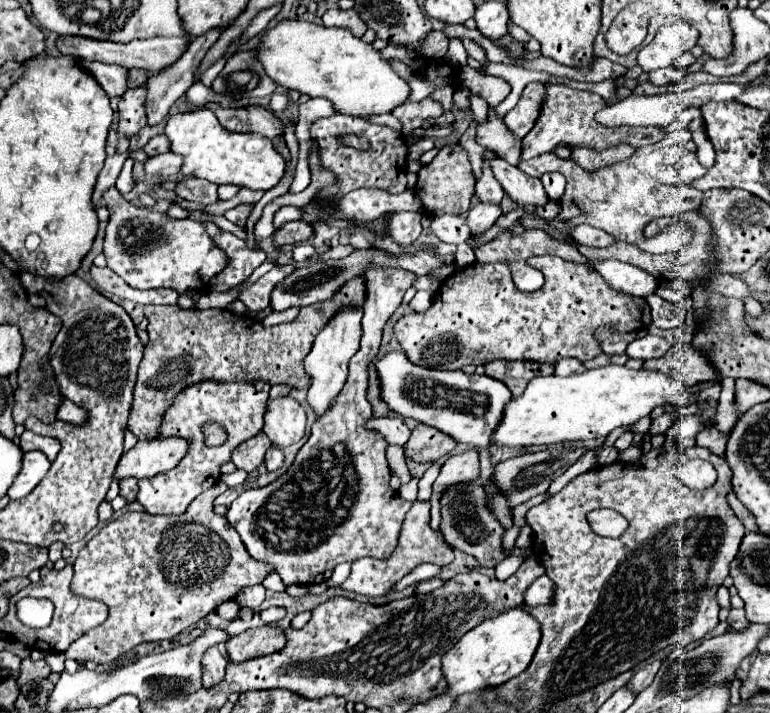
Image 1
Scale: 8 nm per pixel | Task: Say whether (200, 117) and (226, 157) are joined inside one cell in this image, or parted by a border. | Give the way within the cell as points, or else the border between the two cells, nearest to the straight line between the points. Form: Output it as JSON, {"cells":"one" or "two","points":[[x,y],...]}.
{"cells":"one","points":[[218,138]]}

